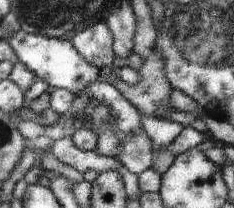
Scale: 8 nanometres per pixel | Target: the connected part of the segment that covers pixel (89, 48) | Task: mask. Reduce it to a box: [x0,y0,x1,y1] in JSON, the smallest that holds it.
[71,17,115,70]

